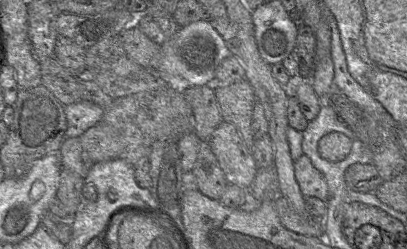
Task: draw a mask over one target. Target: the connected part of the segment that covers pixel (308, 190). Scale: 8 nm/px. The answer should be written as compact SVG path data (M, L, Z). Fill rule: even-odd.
M304 154L294 162L295 178L305 198L316 197L324 202L329 196L327 182Z

